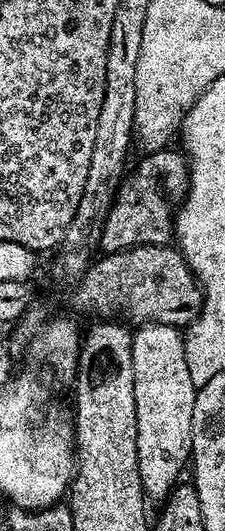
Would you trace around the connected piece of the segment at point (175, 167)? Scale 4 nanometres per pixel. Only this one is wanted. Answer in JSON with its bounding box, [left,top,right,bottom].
[100,148,190,253]

